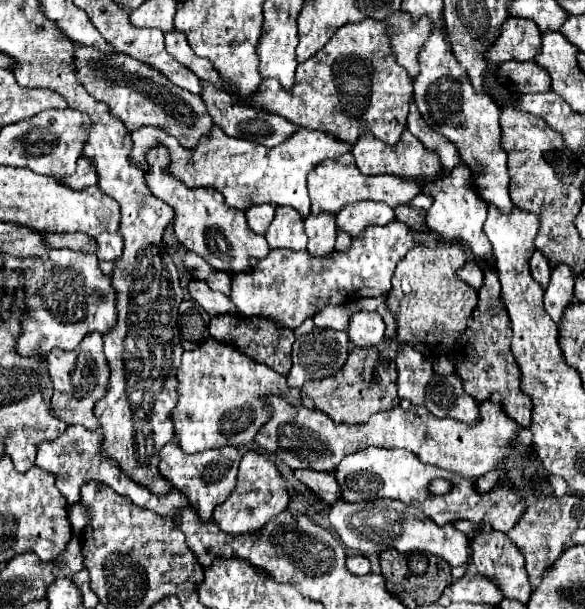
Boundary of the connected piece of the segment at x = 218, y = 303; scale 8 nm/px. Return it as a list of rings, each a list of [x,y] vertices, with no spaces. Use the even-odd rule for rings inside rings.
[[[192,280],[192,284],[188,286],[188,292],[212,318],[218,314],[226,314],[226,312],[238,314],[238,312],[234,312],[234,306],[226,294],[218,294],[218,292],[210,290],[206,286],[206,282],[202,282],[202,280]]]

